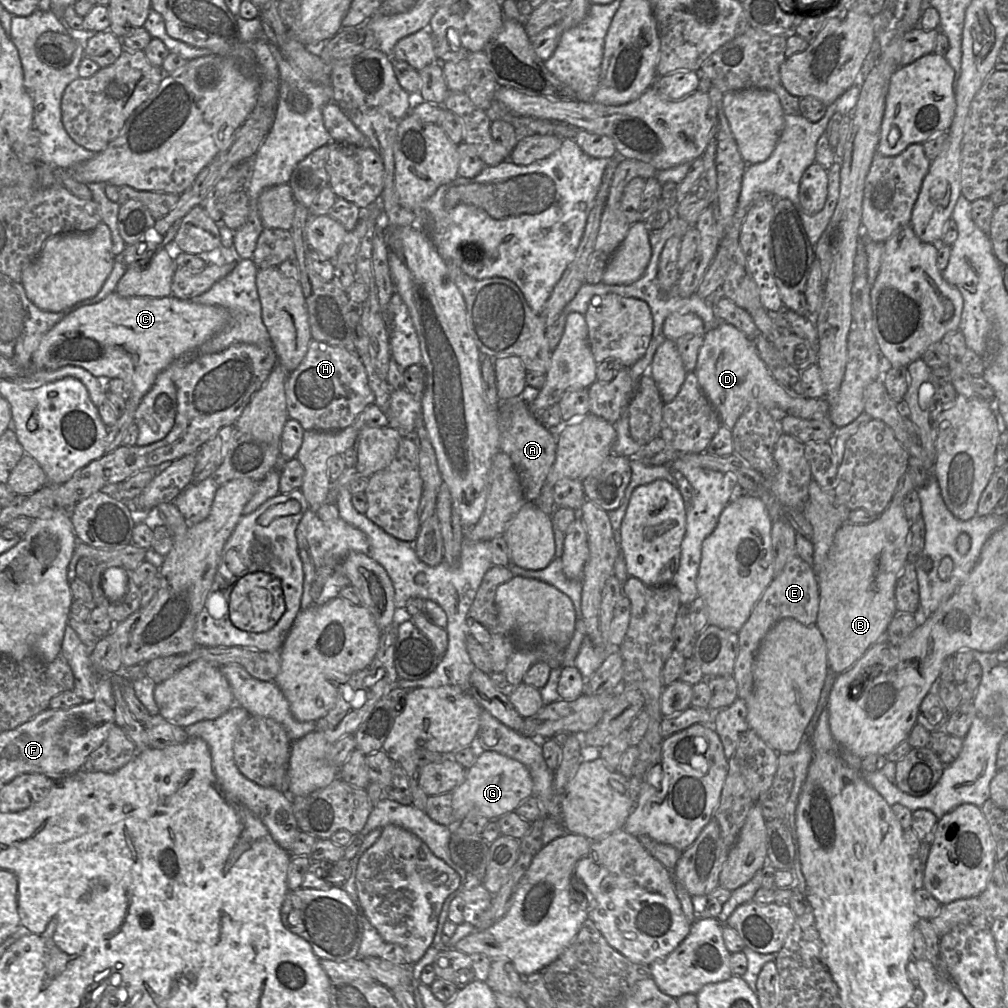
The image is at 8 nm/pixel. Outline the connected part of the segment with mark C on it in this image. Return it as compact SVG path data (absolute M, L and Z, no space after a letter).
M113 291L98 303L82 306L70 312L50 329L33 353L31 366L33 370L55 370L68 365L77 366L102 381L119 378L125 382L129 398L124 413L113 427L108 428L107 454L122 445L123 437L134 421L139 403L152 387L157 375L179 357L204 344L226 324L227 314L218 306L199 304L172 295L164 298L123 297Z

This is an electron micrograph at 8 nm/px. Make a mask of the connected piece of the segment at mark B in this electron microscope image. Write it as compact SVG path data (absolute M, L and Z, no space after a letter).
M907 470L899 480L889 506L873 522L868 524L843 524L836 532L827 560L818 572L820 588L816 626L826 643L829 672L840 674L851 668L867 649L878 641L897 613L895 602L896 582L908 561L909 532L911 522L906 518L903 501L915 488Z

